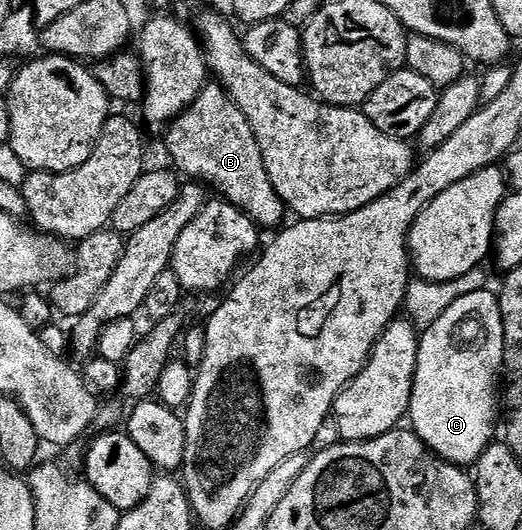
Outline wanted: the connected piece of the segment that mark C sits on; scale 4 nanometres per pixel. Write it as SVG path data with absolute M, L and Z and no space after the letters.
M482 290L472 292L471 294L463 294L463 298L459 298L455 302L451 302L451 306L447 306L447 310L443 310L443 314L439 314L439 318L430 328L424 329L420 333L419 343L417 346L417 369L413 375L413 393L411 394L411 402L409 403L409 411L407 420L412 431L423 441L435 455L441 459L451 462L452 464L460 464L462 466L476 465L477 459L483 454L483 450L487 450L487 446L494 443L493 427L499 424L499 377L502 375L505 366L505 347L503 346L503 318L501 317L501 302L496 291Z

